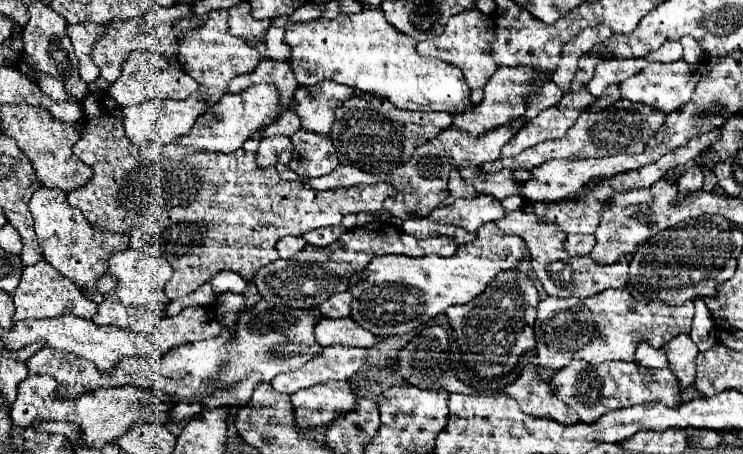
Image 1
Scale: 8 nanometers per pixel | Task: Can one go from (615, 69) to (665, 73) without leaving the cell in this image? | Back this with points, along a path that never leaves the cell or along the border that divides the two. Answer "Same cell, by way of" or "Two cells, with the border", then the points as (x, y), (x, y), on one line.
Two cells, with the border (620, 84), (621, 82), (624, 82), (627, 78), (633, 77), (635, 74), (641, 72), (641, 70), (644, 70), (648, 66), (648, 63)

